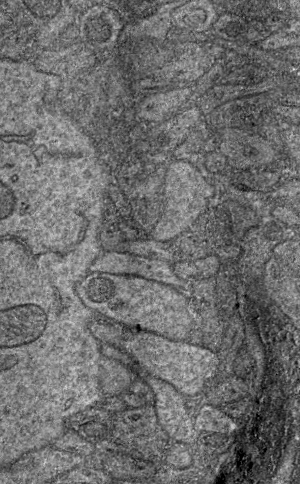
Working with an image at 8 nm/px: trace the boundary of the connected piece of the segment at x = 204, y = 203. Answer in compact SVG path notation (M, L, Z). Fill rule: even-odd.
M172 158L164 180L163 212L149 236L158 241L174 240L208 209L208 202L213 194L214 187L193 164Z

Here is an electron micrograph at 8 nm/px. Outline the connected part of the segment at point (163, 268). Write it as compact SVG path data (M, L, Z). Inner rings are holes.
M103 251L90 265L89 272L106 272L111 274L140 276L148 280L170 285L189 300L193 297L193 284L180 279L173 270L173 264L161 259L138 256L126 251Z

